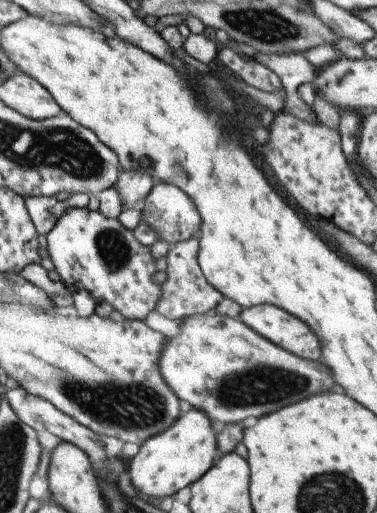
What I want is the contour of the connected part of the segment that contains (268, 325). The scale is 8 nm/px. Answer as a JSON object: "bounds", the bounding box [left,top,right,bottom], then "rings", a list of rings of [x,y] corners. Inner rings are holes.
{"bounds":[237,304,321,360],"rings":[[[269,304],[246,307],[239,312],[237,319],[285,352],[291,352],[293,356],[299,356],[303,360],[319,360],[321,350],[315,334],[309,332],[309,328],[301,320],[281,308]]]}

